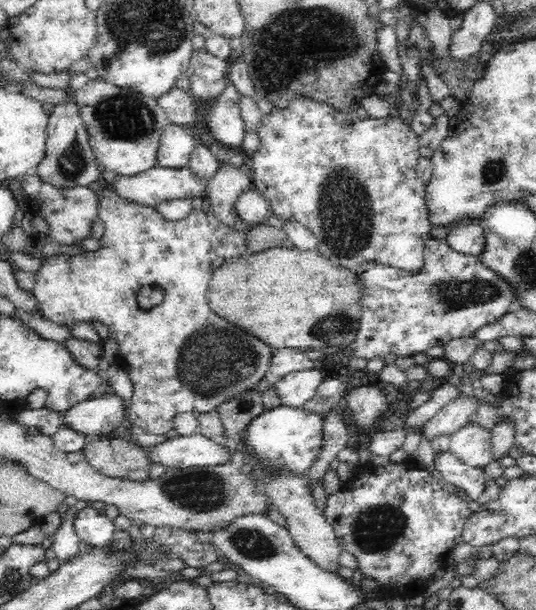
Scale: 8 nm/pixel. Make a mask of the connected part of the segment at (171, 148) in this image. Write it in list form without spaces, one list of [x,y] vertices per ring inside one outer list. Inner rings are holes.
[[[169,123],[160,138],[157,164],[162,168],[190,169],[191,154],[197,146],[188,127]]]

